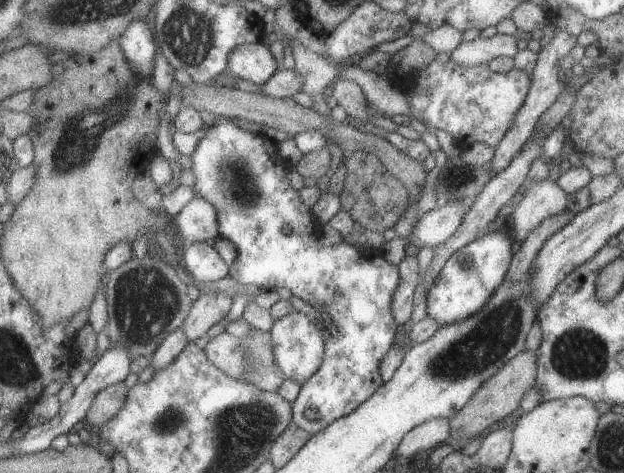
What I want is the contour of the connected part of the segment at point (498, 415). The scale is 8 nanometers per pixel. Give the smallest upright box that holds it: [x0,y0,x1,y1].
[448,350,536,449]

